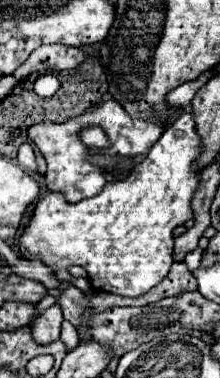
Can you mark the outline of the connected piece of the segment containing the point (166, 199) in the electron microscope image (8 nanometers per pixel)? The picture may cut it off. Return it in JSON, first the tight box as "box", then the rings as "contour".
{"box":[19,111,201,297],"contour":[[[185,111],[173,125],[167,125],[161,139],[151,147],[145,161],[141,161],[123,181],[109,181],[103,191],[91,199],[75,205],[67,203],[61,193],[47,193],[37,201],[31,221],[19,239],[19,255],[39,259],[45,265],[83,265],[93,281],[93,289],[125,297],[139,297],[161,283],[173,265],[173,229],[193,219],[191,199],[199,185],[199,167],[195,159],[201,155],[201,139],[195,131],[195,121]]]}

